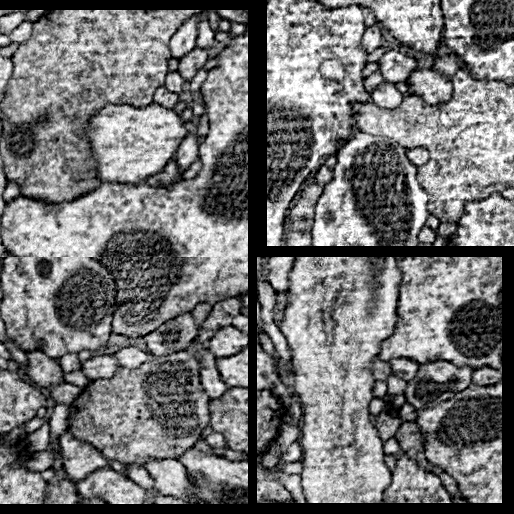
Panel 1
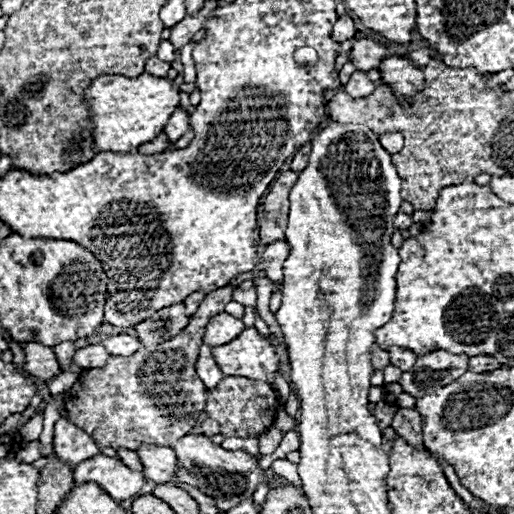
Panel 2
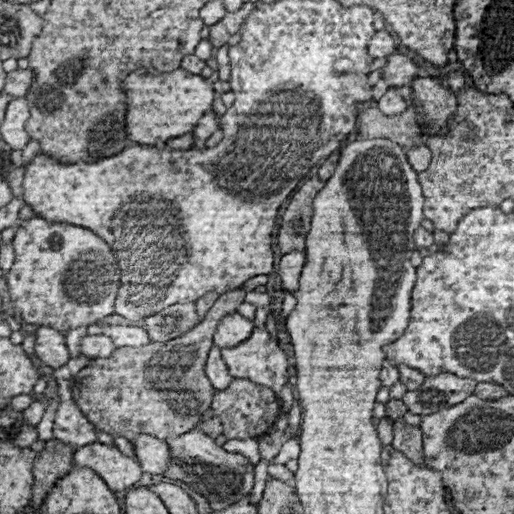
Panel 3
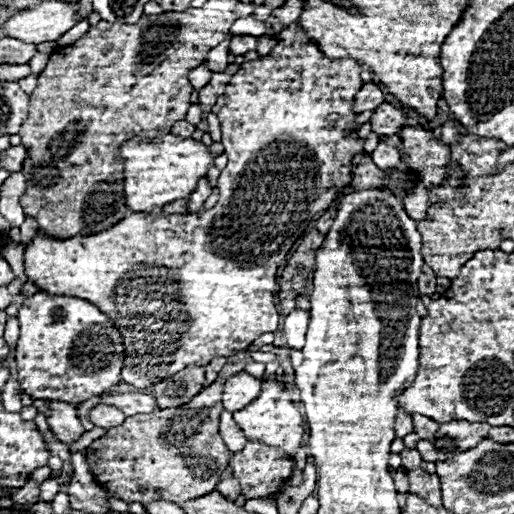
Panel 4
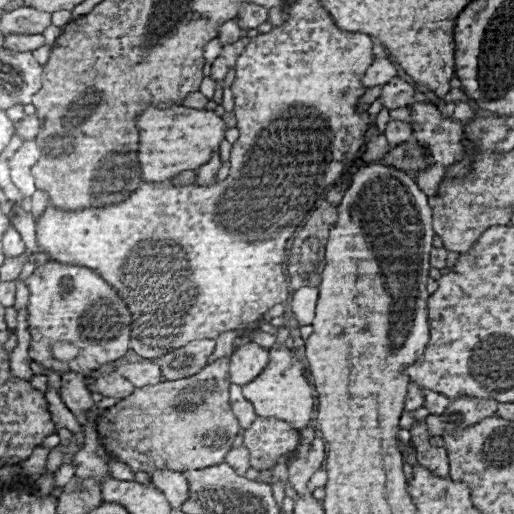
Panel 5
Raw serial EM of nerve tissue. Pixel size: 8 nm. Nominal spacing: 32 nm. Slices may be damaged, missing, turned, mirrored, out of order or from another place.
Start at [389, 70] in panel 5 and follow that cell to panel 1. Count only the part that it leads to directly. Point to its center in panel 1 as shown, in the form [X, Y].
[373, 39]

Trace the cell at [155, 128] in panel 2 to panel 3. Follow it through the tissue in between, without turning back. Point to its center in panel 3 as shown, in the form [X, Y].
[162, 106]

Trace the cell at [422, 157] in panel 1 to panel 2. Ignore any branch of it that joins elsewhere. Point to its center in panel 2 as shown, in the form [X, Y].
[393, 142]

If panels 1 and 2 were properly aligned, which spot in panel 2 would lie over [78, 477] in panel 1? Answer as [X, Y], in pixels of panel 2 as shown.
[73, 465]

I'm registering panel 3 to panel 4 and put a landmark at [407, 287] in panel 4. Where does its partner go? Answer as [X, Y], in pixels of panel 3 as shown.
[404, 239]

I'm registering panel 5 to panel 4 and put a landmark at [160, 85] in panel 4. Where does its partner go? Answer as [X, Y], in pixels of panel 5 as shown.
[173, 56]

